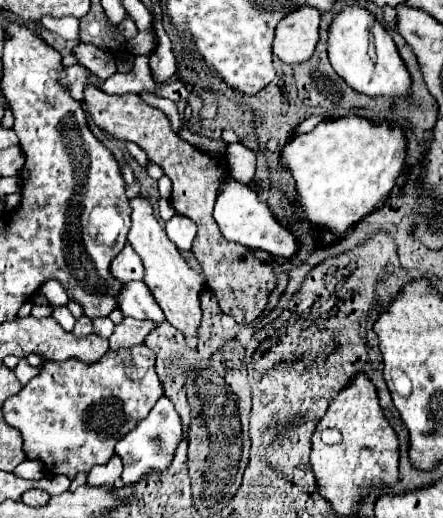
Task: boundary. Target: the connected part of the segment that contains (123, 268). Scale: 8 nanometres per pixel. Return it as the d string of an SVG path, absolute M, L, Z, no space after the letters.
M125 245L123 250L113 258L111 274L121 282L143 280L143 263L131 245Z

